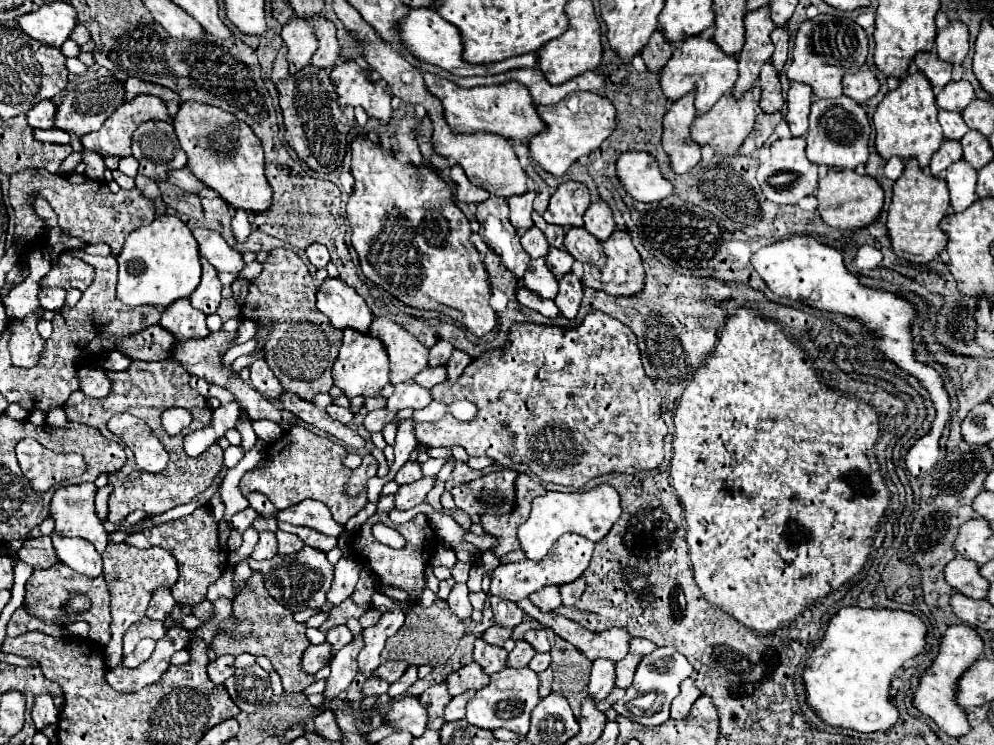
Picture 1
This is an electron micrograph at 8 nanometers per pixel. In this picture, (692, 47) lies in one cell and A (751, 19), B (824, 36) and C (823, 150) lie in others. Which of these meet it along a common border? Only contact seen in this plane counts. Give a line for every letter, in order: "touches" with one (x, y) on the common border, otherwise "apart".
A: touches (738, 72)
B: apart
C: apart

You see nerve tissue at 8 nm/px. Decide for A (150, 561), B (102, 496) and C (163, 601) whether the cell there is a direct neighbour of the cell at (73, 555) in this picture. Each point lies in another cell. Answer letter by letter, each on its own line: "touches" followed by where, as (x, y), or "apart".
A: touches (102, 562)
B: apart
C: apart

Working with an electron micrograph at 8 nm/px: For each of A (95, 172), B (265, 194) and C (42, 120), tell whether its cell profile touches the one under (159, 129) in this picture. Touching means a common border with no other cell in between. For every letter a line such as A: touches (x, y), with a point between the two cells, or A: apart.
A: apart
B: touches (180, 144)
C: apart

